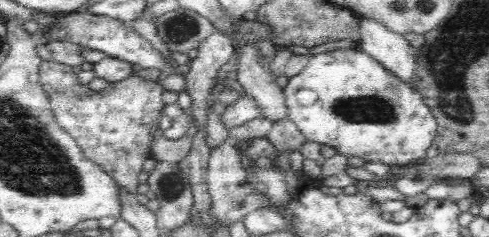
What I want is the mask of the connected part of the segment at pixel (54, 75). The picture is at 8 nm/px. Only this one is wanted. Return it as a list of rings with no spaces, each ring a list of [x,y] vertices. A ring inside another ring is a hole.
[[[42,61],[39,67],[39,81],[47,92],[52,112],[59,127],[68,133],[80,147],[84,156],[97,164],[105,173],[108,173],[113,182],[123,190],[137,194],[139,187],[139,174],[143,164],[149,159],[149,153],[154,144],[153,131],[163,118],[163,91],[166,89],[160,82],[147,81],[139,75],[134,67],[133,72],[125,79],[109,84],[102,91],[93,91],[87,85],[81,84],[77,74],[69,65],[54,61]]]

